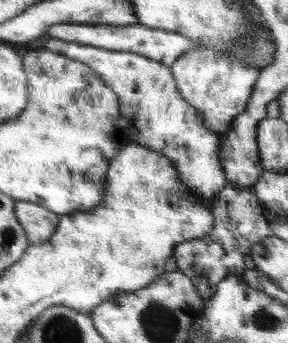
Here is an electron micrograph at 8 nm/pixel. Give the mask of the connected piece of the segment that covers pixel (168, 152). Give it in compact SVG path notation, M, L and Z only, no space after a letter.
M50 38L46 42L46 50L82 62L97 72L106 86L118 95L120 114L130 121L132 142L172 160L176 175L186 185L186 189L196 194L205 206L211 207L215 196L228 185L218 155L220 135L204 125L198 109L182 98L168 66L140 54L106 50L56 38Z

